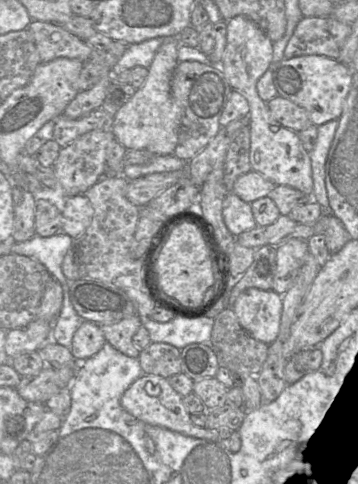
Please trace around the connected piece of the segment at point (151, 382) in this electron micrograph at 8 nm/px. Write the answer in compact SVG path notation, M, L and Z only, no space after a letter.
M142 374L138 379L136 379L128 388L127 390L123 393L123 395L121 396L120 399L120 403L122 408L127 411L128 413L130 413L131 415L133 415L135 418L137 418L138 420L153 425L153 426L158 426L158 427L162 427L171 431L175 431L190 437L195 437L195 438L203 438L203 439L207 439L207 440L228 440L228 439L218 439L218 430L215 429L208 429L206 427L198 427L196 425L194 425L190 419L190 415L188 413L188 411L186 410L184 404L183 404L183 396L180 395L178 392L176 392L173 387L170 385L168 378L164 378L162 376L158 376L158 375L150 375L150 374Z

